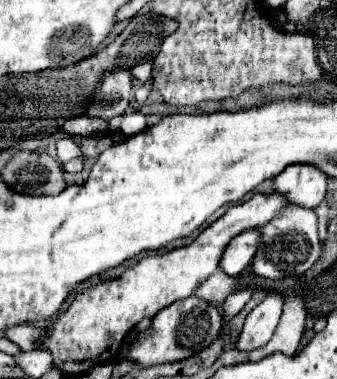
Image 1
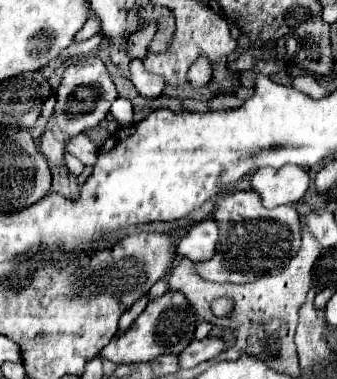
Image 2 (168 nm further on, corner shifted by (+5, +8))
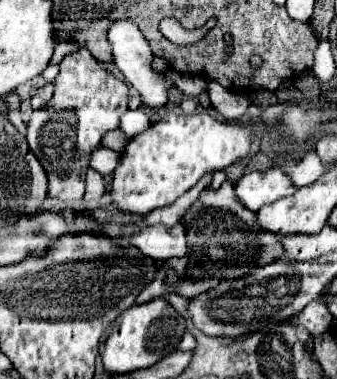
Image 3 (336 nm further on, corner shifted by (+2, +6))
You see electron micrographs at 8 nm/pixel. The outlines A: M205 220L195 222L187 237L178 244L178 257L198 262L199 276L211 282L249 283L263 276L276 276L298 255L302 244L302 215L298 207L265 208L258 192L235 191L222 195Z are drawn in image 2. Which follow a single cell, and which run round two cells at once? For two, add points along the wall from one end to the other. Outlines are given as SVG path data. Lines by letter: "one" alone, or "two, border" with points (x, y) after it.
A: two, border (210, 217), (218, 223), (220, 229), (217, 249), (210, 260), (198, 263)

